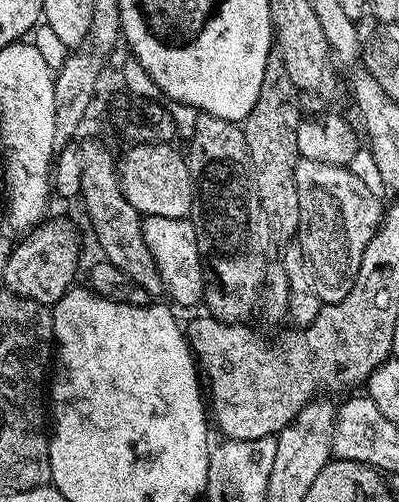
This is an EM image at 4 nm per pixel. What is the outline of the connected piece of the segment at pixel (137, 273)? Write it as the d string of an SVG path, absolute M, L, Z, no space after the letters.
M98 139L81 140L83 157L83 177L80 180L80 202L86 206L96 241L103 258L115 265L131 283L148 291L152 297L163 292L162 278L156 268L155 258L144 242L142 220L144 216L124 197L118 180L116 159L102 148Z

